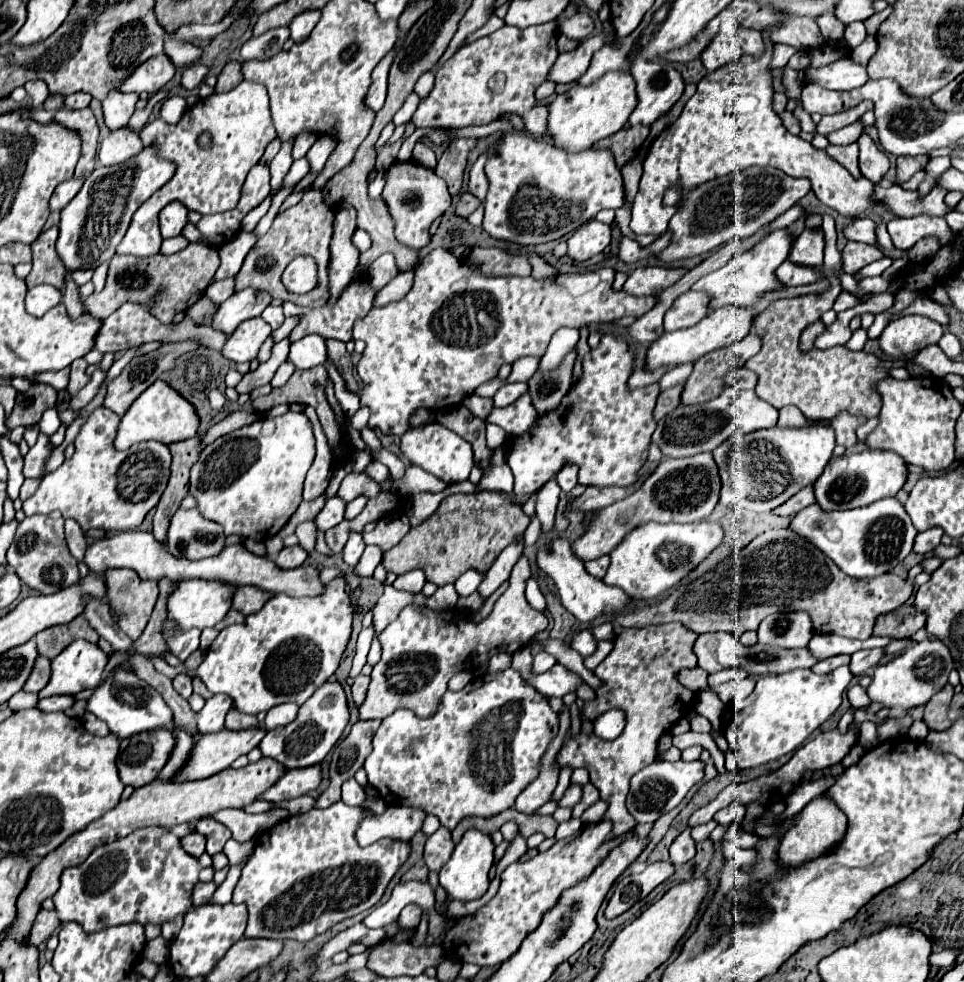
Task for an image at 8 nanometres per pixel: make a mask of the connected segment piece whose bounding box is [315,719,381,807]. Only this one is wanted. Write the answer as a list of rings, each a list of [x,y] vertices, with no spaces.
[[[379,719],[369,721],[357,721],[351,727],[351,733],[337,743],[333,757],[331,757],[331,785],[323,795],[317,799],[315,807],[327,807],[333,805],[333,801],[341,799],[341,783],[355,775],[357,769],[363,767],[365,757],[373,751],[373,735],[379,729]]]

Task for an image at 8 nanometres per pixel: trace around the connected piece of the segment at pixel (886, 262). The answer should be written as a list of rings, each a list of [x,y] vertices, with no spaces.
[[[883,257],[883,259],[879,259],[879,261],[873,261],[873,263],[865,265],[865,267],[859,269],[855,275],[857,275],[857,277],[877,277],[877,275],[881,275],[891,263],[893,263],[891,257]]]

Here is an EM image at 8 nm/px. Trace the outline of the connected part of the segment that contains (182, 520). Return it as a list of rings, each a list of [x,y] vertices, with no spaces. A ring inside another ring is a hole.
[[[177,509],[167,529],[167,549],[185,559],[217,555],[225,547],[221,525],[197,513],[197,509]]]

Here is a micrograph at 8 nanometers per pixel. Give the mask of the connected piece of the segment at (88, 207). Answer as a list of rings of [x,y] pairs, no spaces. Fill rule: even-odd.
[[[143,149],[133,161],[113,167],[97,167],[83,183],[81,191],[61,211],[57,255],[65,271],[95,269],[115,255],[117,245],[125,237],[133,213],[173,175],[173,163],[161,161],[153,149]]]

